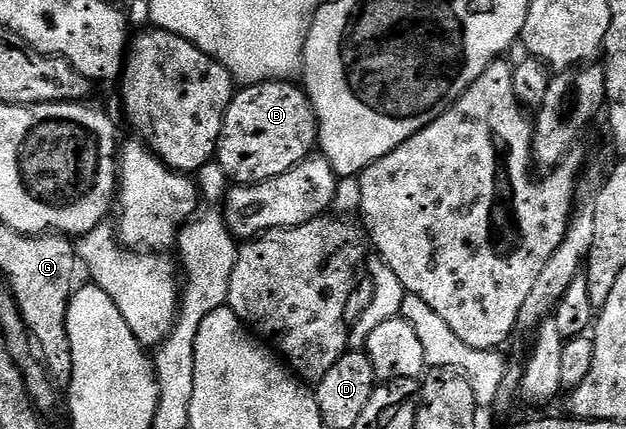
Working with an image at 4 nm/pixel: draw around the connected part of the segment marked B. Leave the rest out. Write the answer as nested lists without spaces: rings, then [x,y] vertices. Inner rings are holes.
[[[275,79],[272,83],[253,83],[244,86],[242,89],[236,90],[231,97],[231,104],[225,113],[225,121],[221,129],[221,137],[219,138],[219,150],[217,152],[217,161],[221,165],[221,169],[225,169],[228,180],[234,181],[239,185],[246,185],[249,183],[260,183],[266,179],[277,177],[281,173],[285,173],[289,169],[293,169],[293,165],[297,165],[301,160],[307,158],[316,150],[317,140],[319,138],[319,124],[315,122],[315,110],[311,107],[311,99],[307,95],[306,90],[302,86],[296,85],[291,81],[284,81]]]

